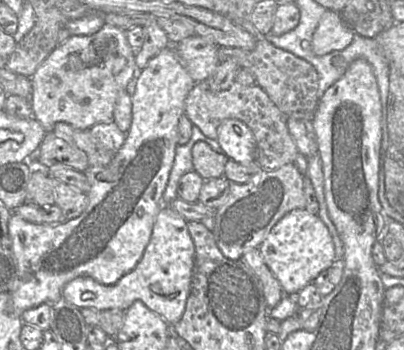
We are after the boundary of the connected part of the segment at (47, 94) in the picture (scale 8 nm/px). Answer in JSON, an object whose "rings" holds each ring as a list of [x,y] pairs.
{"rings":[[[105,23],[92,35],[75,35],[65,39],[38,66],[30,77],[32,94],[29,99],[33,115],[47,132],[53,131],[58,122],[65,122],[76,129],[89,129],[99,123],[113,121],[116,100],[120,93],[133,95],[141,69],[135,61],[136,50],[129,45],[124,30]]]}

